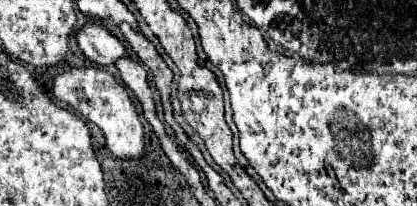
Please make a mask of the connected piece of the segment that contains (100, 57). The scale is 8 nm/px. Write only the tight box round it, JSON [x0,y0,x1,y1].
[75,23,129,67]

